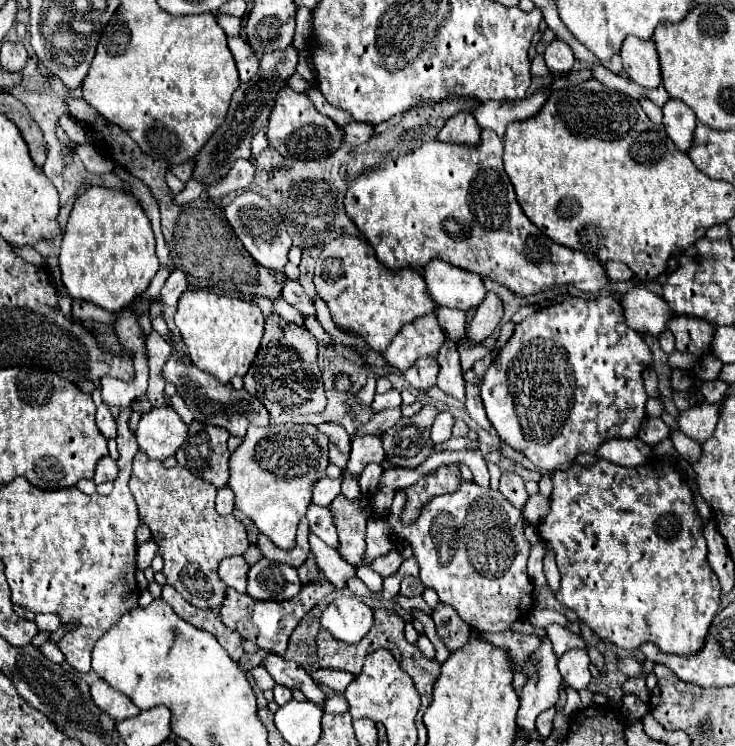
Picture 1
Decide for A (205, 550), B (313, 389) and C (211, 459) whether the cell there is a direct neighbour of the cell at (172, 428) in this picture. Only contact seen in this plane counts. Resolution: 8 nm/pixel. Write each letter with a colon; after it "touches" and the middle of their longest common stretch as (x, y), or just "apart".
A: touches (149, 457)
B: apart
C: touches (183, 441)

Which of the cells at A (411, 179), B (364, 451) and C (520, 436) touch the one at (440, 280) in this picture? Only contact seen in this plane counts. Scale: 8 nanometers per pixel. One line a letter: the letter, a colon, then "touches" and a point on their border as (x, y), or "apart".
A: touches (454, 265)
B: apart
C: apart

